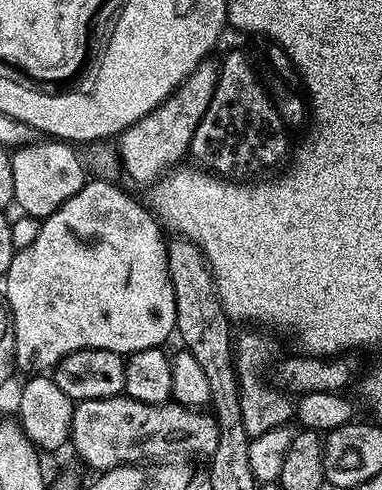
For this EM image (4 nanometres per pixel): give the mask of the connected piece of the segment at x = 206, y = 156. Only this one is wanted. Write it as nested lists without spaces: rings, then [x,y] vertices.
[[[232,52],[225,60],[219,61],[219,66],[220,77],[218,86],[214,86],[214,98],[210,98],[210,106],[206,114],[202,114],[202,122],[198,122],[198,130],[194,130],[191,159],[196,159],[193,161],[199,167],[217,176],[263,177],[279,169],[289,159],[289,129],[276,109],[271,91],[260,81],[260,76],[246,53]]]

